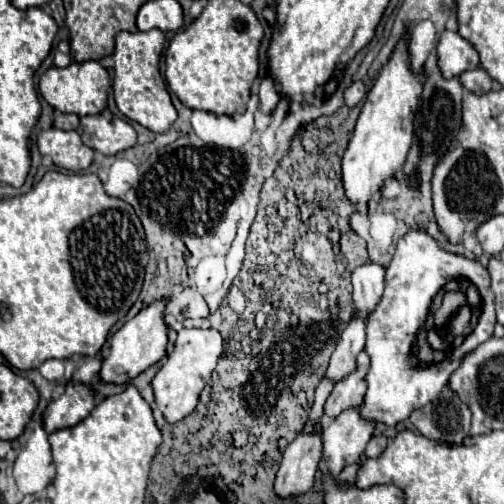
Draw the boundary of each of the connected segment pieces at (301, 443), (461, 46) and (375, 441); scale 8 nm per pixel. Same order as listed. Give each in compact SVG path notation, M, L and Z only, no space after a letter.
M298 432L296 440L284 450L284 460L276 474L274 490L278 496L308 492L314 484L322 460L322 432Z
M444 30L440 36L438 62L444 76L460 76L466 68L476 68L480 64L476 48L452 30Z
M372 436L372 440L370 440L368 446L366 446L364 456L366 456L366 458L378 458L378 456L384 452L386 444L388 444L388 438L386 438L386 436Z

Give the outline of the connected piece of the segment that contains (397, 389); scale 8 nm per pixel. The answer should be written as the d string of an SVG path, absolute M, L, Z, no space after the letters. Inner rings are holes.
M416 228L404 234L398 240L396 252L386 268L386 288L382 300L366 320L366 352L372 362L366 374L368 390L360 410L362 416L374 422L384 422L388 426L406 420L414 408L422 408L422 404L428 404L430 400L434 400L434 396L438 396L438 392L442 392L442 388L448 384L450 374L460 366L462 358L492 336L494 324L496 308L488 270L478 260L442 250L424 228ZM452 278L466 278L476 284L482 296L482 314L476 328L458 348L452 350L452 354L448 354L442 362L420 366L418 356L412 352L412 346L416 344L418 330L426 322L434 296Z

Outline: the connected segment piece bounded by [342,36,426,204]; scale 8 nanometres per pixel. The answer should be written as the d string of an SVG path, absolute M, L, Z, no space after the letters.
M406 36L396 44L388 64L380 70L370 88L362 112L358 116L350 144L342 156L342 180L346 196L356 202L368 202L372 194L396 172L400 172L414 136L414 112L418 108L426 72L414 72L410 66L410 52Z

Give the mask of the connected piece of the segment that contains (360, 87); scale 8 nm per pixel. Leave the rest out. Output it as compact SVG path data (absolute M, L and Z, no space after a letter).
M358 80L358 82L354 82L346 92L344 92L344 102L346 102L346 106L356 106L356 104L360 104L360 100L366 96L366 86L364 86L364 82L362 80Z

